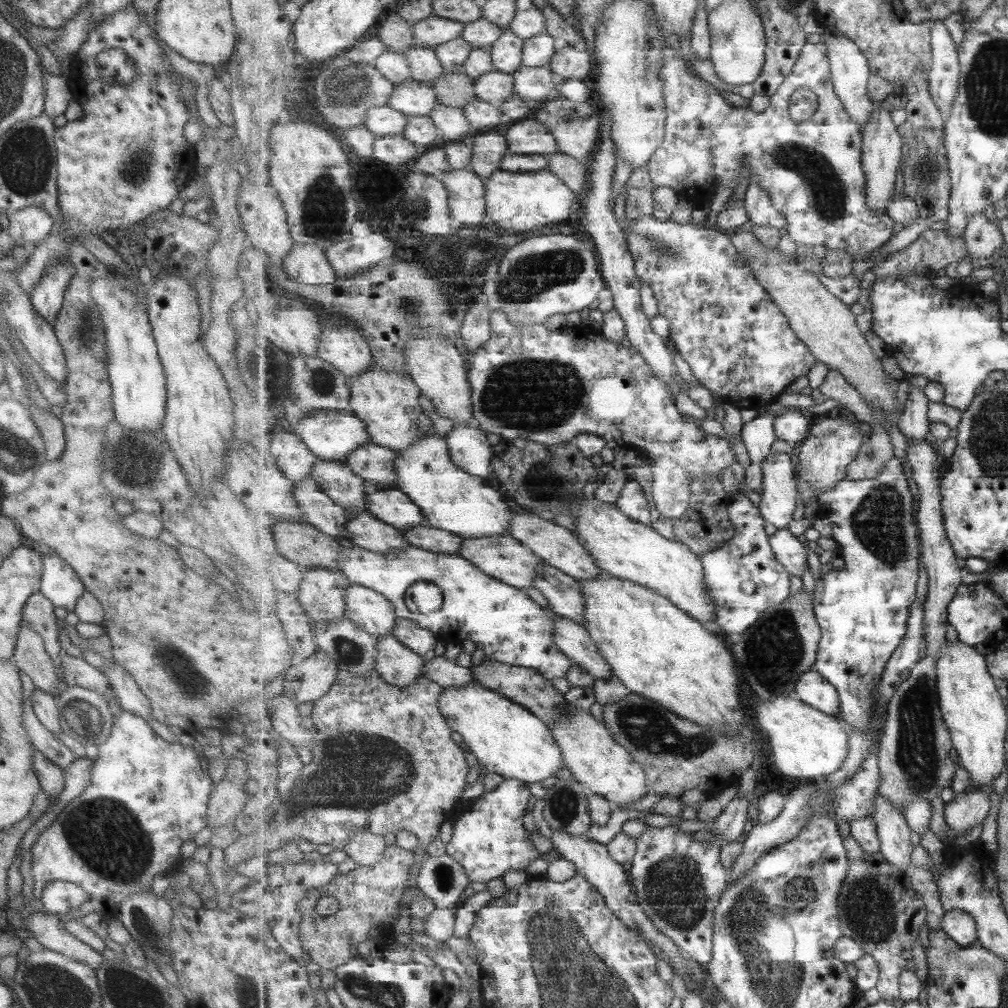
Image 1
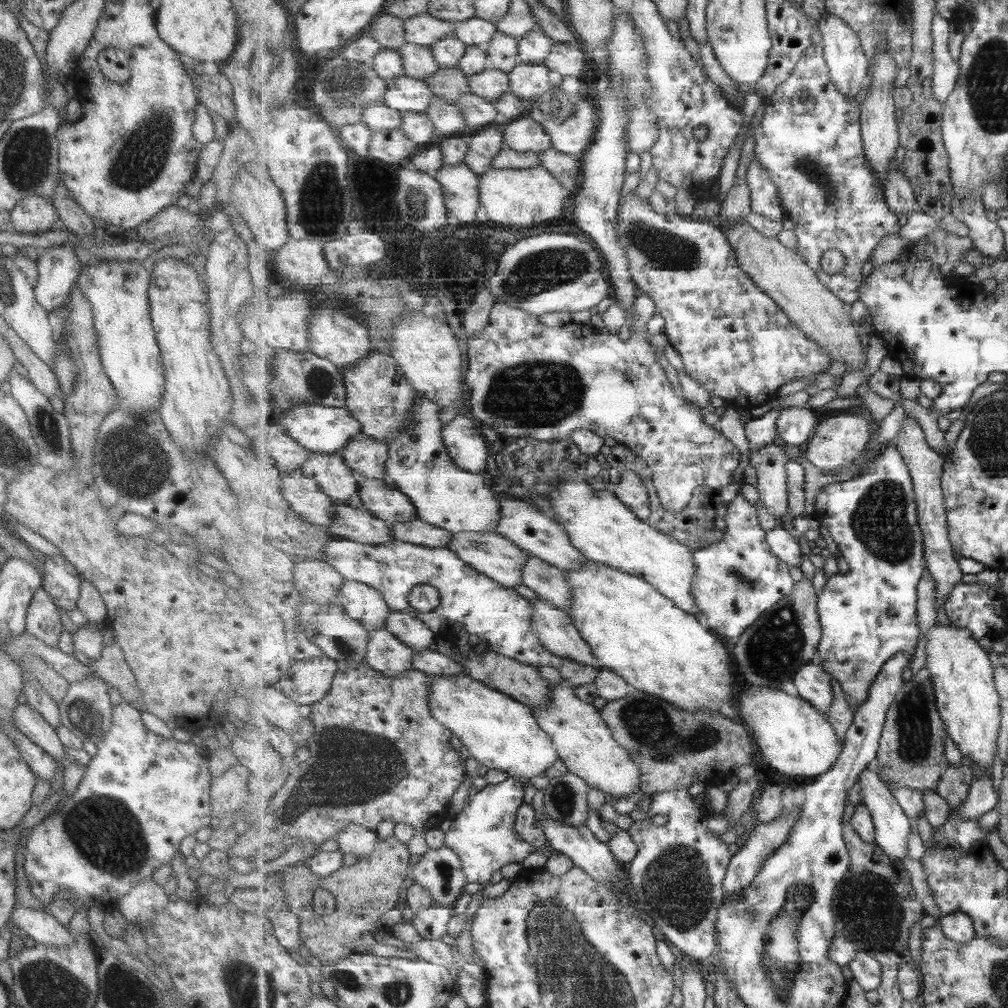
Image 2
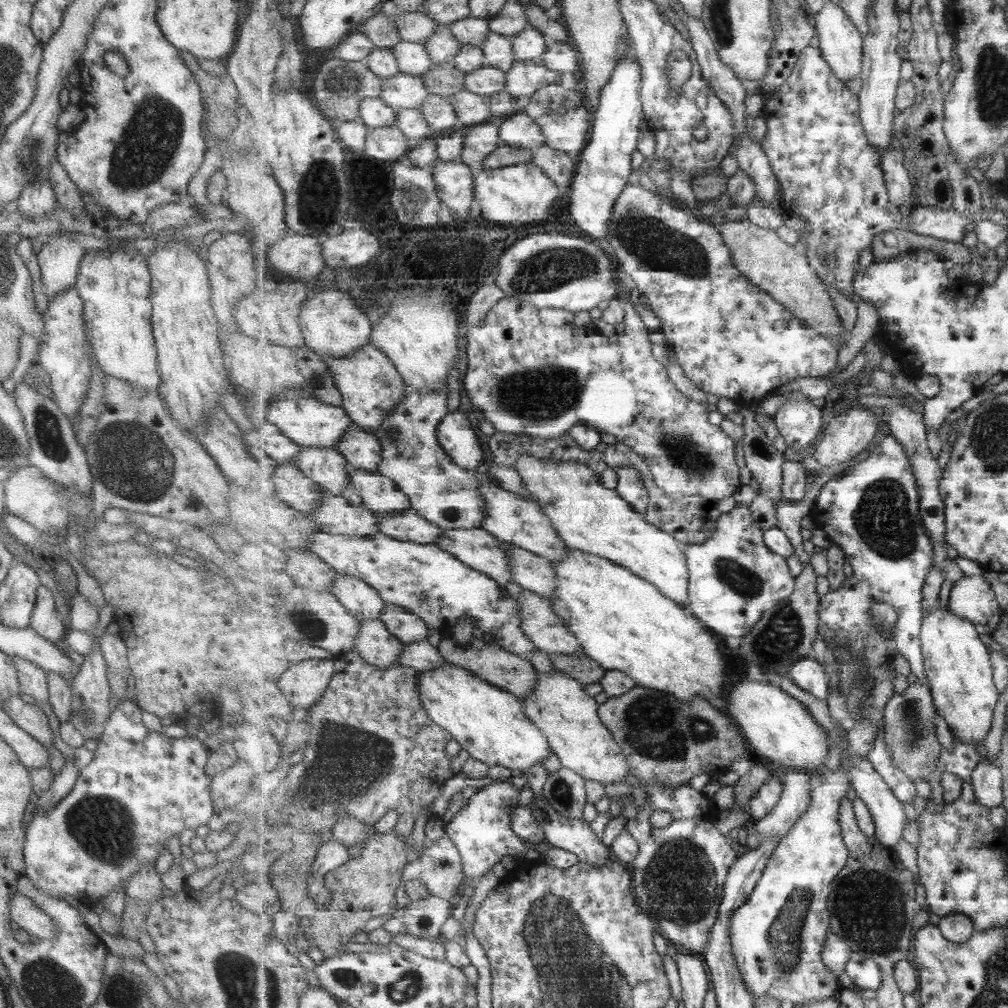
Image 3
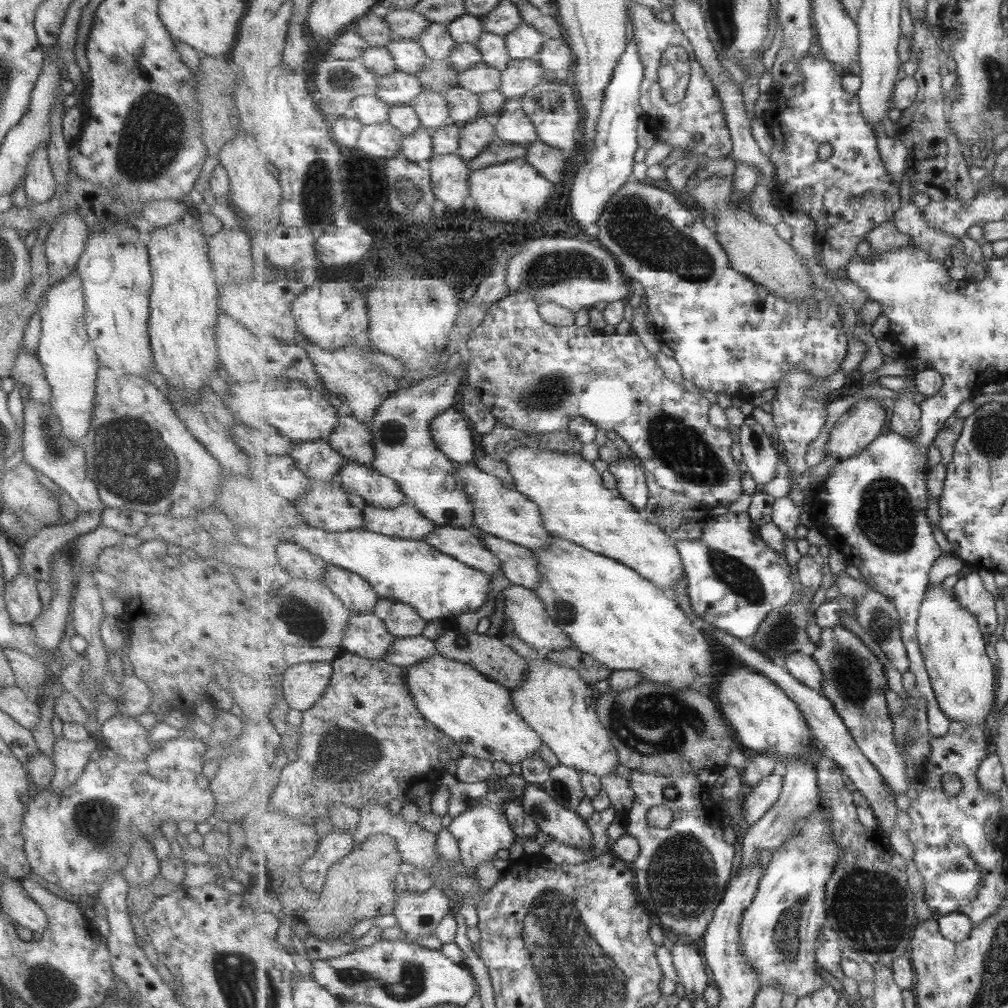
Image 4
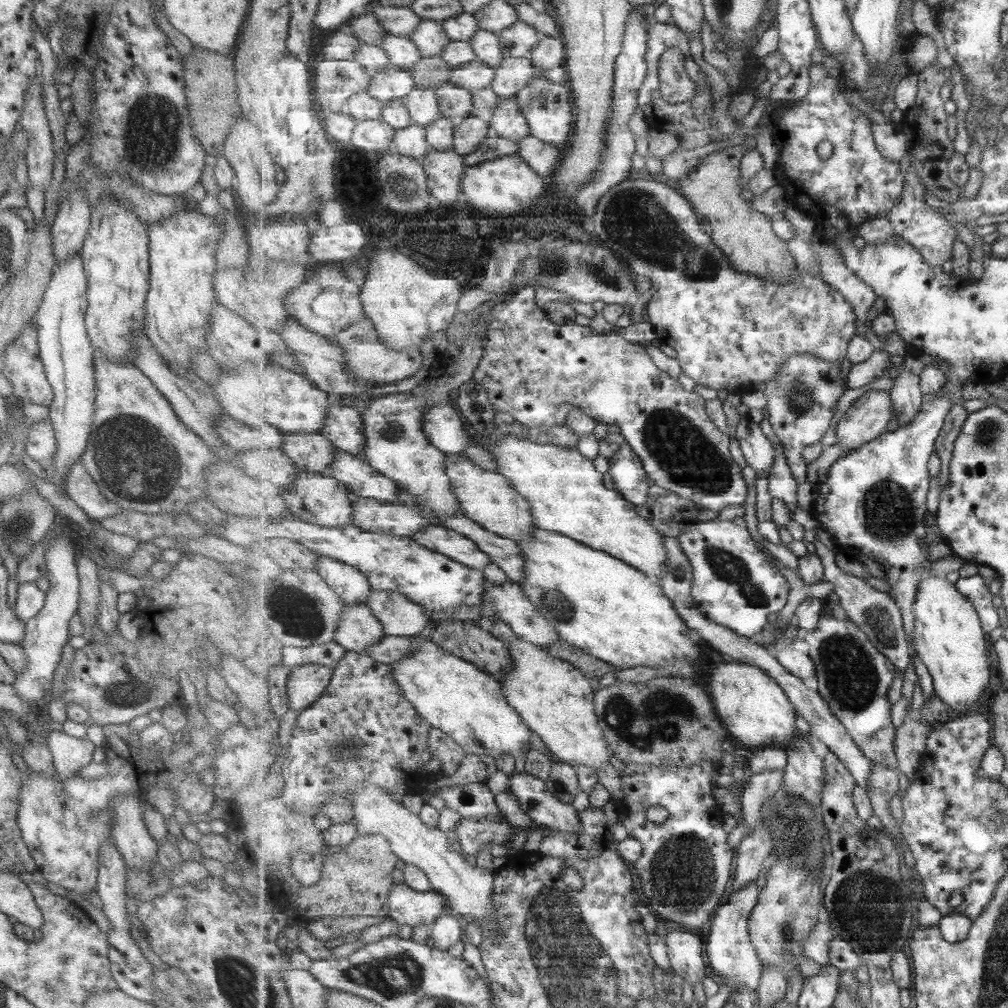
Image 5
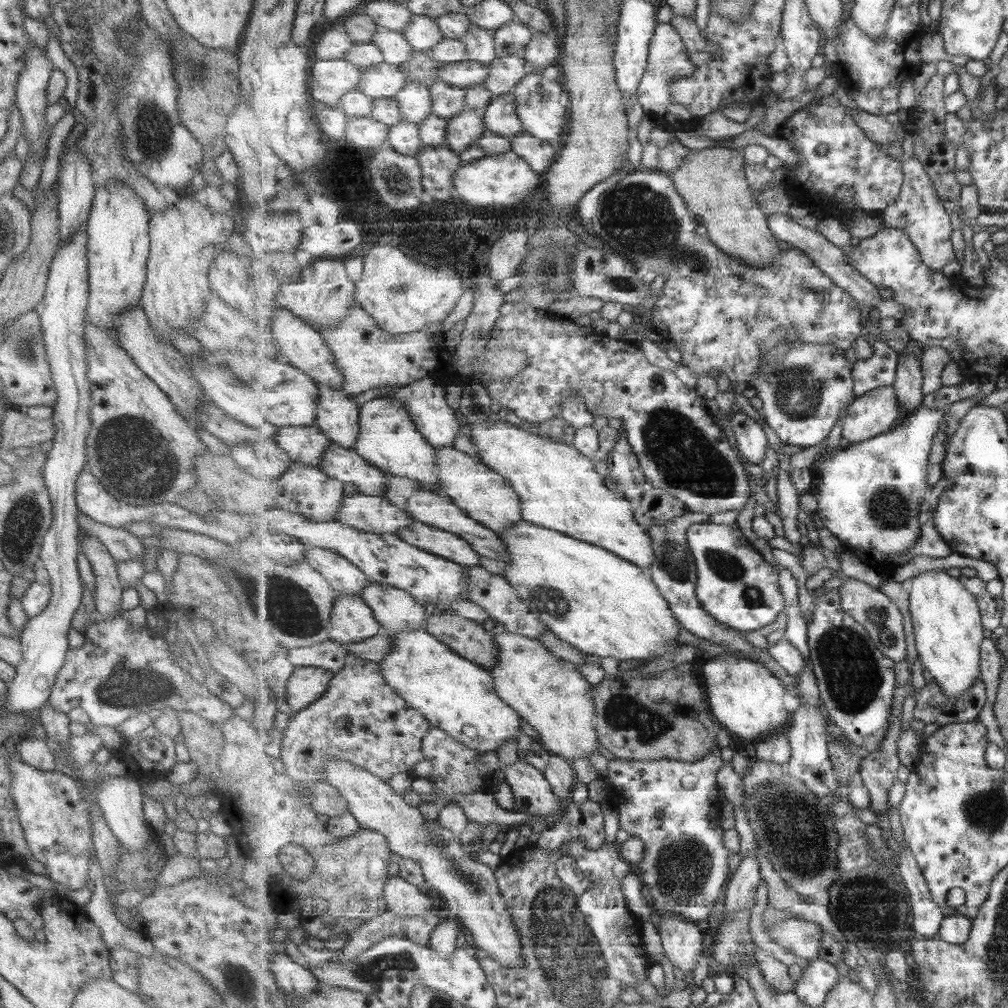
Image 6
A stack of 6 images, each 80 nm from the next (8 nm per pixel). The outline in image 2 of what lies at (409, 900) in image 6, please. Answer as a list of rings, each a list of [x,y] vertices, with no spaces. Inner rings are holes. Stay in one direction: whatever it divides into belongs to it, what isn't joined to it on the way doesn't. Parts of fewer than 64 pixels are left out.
[[[434,901],[432,906],[415,913],[411,924],[423,939],[441,940],[448,934],[450,920],[454,917],[453,907],[445,907]]]

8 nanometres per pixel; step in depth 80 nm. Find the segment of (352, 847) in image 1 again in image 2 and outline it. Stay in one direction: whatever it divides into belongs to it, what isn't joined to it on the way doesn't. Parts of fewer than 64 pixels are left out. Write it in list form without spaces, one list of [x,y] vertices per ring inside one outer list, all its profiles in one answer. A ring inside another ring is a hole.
[[[358,824],[348,826],[337,835],[337,838],[339,849],[345,855],[357,855],[360,859],[372,856],[378,842],[380,842],[379,836],[377,836],[375,831],[369,830],[365,826],[359,826]]]

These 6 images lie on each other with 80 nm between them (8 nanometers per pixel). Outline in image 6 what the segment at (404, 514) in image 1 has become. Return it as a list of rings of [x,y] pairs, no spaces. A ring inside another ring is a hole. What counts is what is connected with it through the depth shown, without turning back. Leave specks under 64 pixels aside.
[[[332,442],[319,468],[333,479],[355,485],[365,496],[385,496],[385,474],[365,460],[355,449]]]

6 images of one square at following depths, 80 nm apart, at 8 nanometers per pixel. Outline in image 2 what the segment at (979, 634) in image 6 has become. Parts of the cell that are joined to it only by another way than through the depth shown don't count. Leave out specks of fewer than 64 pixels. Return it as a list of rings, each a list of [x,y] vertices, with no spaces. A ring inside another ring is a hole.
[[[935,624],[935,627],[928,632],[927,638],[928,662],[924,665],[929,667],[933,675],[937,706],[948,728],[950,738],[958,747],[958,750],[973,761],[973,767],[976,771],[991,770],[993,762],[995,762],[995,755],[999,750],[997,740],[999,740],[999,732],[1001,732],[1002,706],[1000,703],[1001,695],[996,687],[996,674],[990,659],[990,653],[979,646],[979,642],[972,637],[967,629],[961,629],[961,627],[953,624],[948,626]]]

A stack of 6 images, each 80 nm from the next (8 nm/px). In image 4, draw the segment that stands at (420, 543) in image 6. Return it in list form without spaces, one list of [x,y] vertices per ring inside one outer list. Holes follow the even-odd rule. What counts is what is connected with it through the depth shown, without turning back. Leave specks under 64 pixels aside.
[[[437,526],[435,532],[427,535],[423,541],[431,544],[439,552],[448,554],[448,556],[486,572],[490,576],[492,574],[504,574],[500,558],[497,558],[485,546],[485,542],[475,532],[471,531],[469,529]]]

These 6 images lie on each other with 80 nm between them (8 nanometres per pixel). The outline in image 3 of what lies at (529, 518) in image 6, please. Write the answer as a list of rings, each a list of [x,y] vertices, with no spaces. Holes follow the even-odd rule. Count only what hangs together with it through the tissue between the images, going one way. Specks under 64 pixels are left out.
[[[522,456],[514,470],[522,478],[525,490],[539,502],[551,518],[553,527],[571,550],[579,550],[613,561],[644,577],[680,605],[689,600],[690,572],[683,544],[651,525],[645,515],[637,513],[616,490],[602,486],[599,474],[582,462],[539,460]]]

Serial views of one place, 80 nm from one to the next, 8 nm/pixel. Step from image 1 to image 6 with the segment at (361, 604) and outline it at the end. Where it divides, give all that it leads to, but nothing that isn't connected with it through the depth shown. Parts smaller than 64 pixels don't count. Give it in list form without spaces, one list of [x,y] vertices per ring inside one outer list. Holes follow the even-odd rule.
[[[309,547],[305,561],[325,576],[340,595],[361,595],[370,585],[368,576],[356,564],[329,549]]]

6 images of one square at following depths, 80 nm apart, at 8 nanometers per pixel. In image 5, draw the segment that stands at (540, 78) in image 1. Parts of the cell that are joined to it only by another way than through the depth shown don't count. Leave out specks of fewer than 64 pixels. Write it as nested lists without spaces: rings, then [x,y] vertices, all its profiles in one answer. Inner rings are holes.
[[[503,58],[503,65],[497,69],[492,89],[503,99],[514,98],[529,86],[537,76],[532,60],[528,58]]]

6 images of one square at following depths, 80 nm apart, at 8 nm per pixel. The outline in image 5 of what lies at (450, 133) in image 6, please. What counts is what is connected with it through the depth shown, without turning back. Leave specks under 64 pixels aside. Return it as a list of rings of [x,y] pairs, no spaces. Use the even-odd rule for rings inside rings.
[[[471,115],[457,122],[455,127],[455,143],[453,149],[461,156],[473,154],[475,149],[479,148],[483,140],[491,135],[493,131],[490,124]]]

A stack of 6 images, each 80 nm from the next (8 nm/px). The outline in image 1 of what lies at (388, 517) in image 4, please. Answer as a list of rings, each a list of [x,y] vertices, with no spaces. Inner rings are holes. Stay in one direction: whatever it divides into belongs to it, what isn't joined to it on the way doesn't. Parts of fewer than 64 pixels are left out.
[[[428,524],[403,532],[410,545],[428,552],[459,555],[463,547],[461,536]]]

